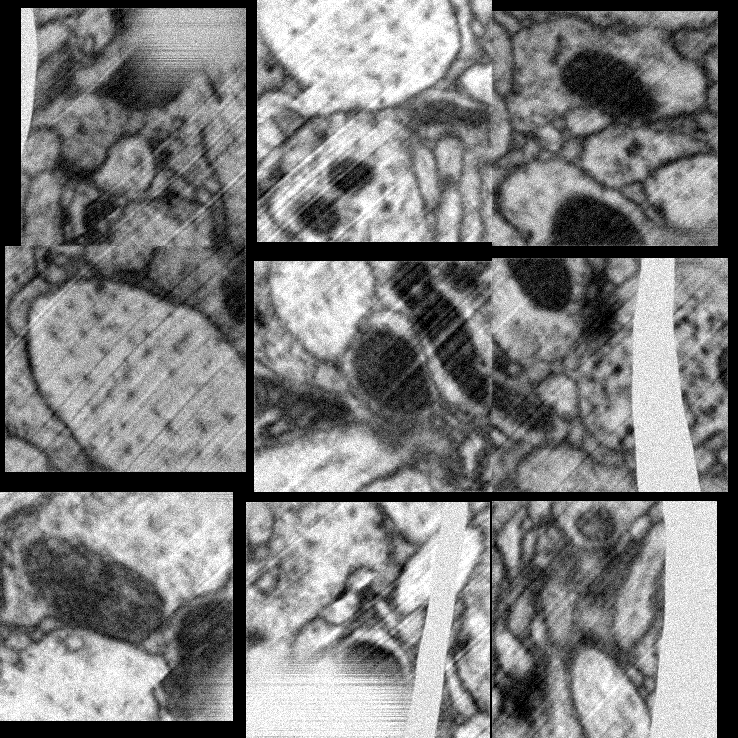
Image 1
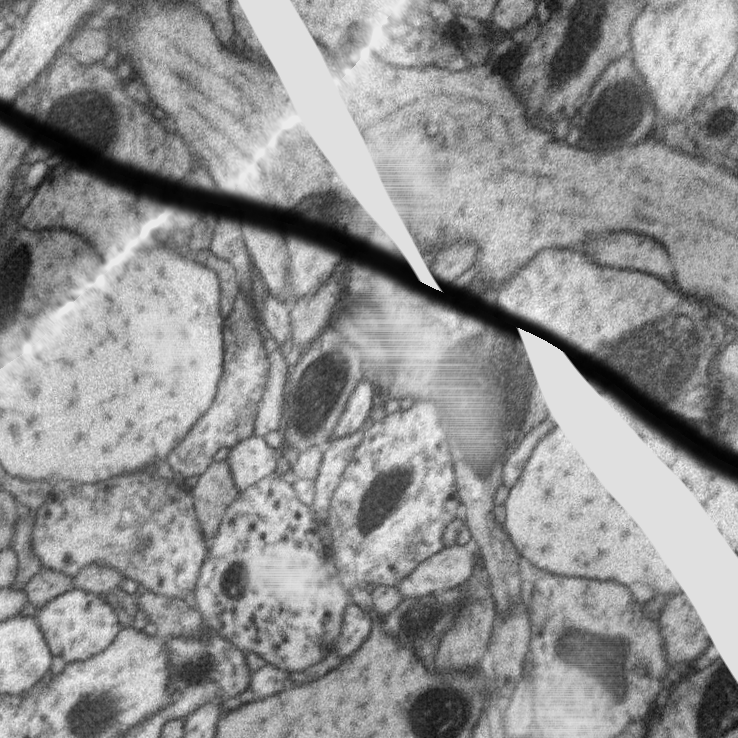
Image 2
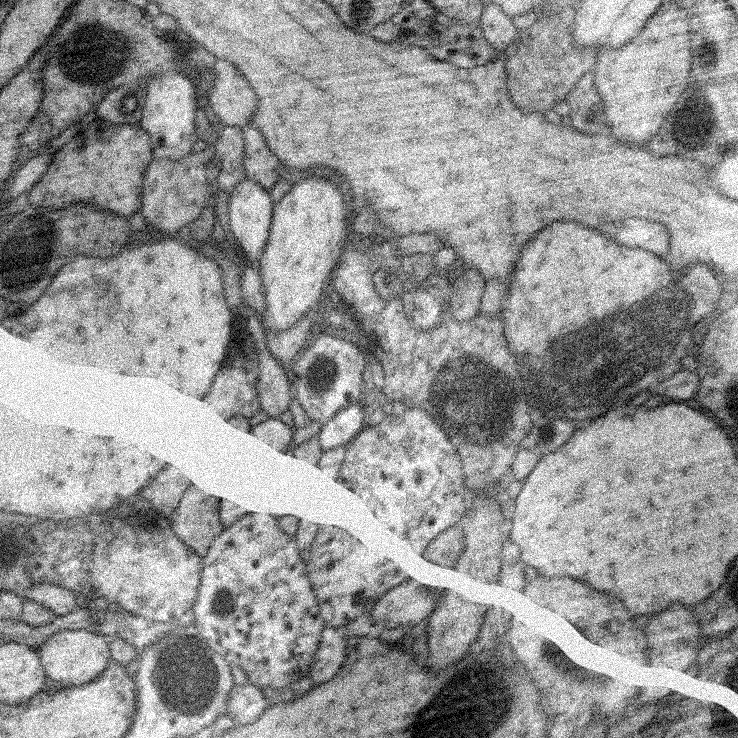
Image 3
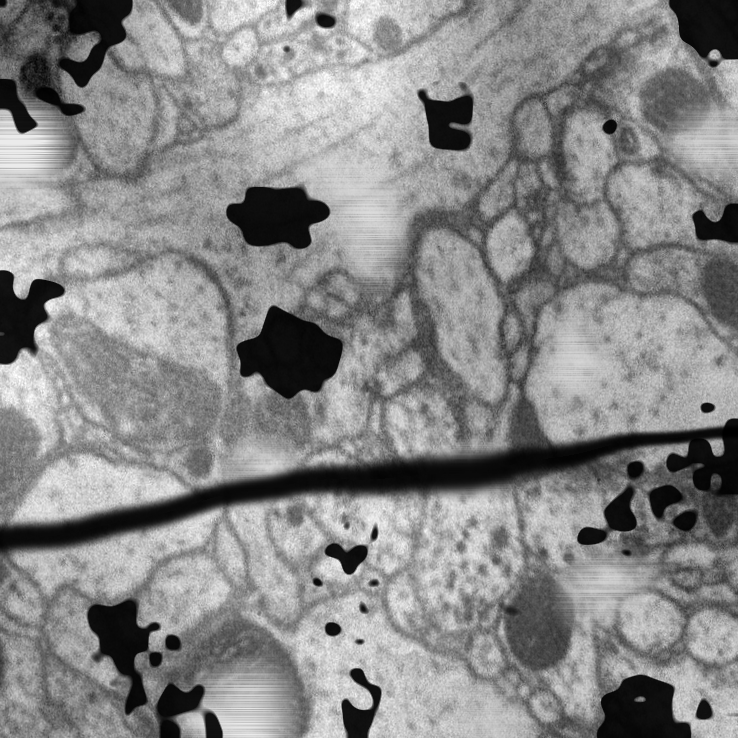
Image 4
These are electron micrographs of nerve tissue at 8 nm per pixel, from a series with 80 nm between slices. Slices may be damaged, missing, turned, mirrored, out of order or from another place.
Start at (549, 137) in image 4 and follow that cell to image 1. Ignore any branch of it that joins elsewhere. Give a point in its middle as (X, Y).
(36, 152)

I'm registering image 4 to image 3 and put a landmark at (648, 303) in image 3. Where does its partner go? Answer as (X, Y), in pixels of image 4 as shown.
(100, 338)

